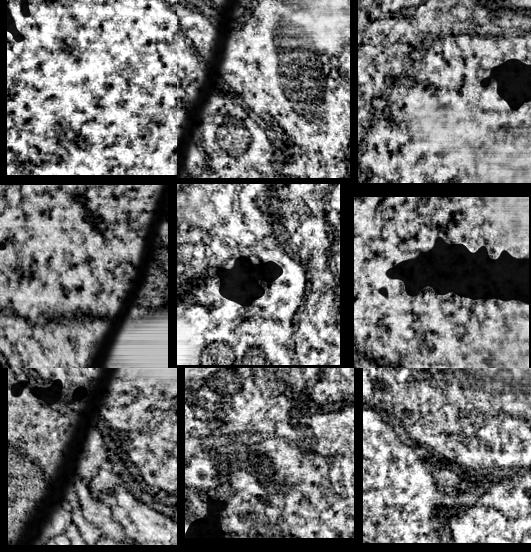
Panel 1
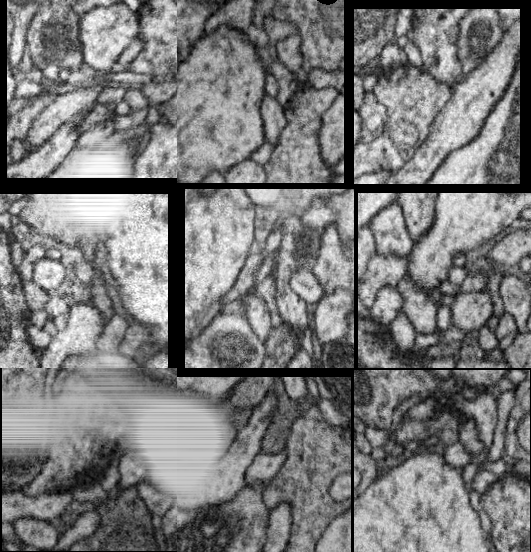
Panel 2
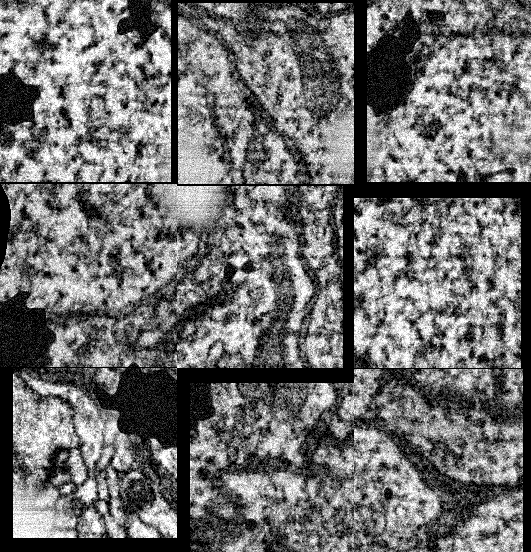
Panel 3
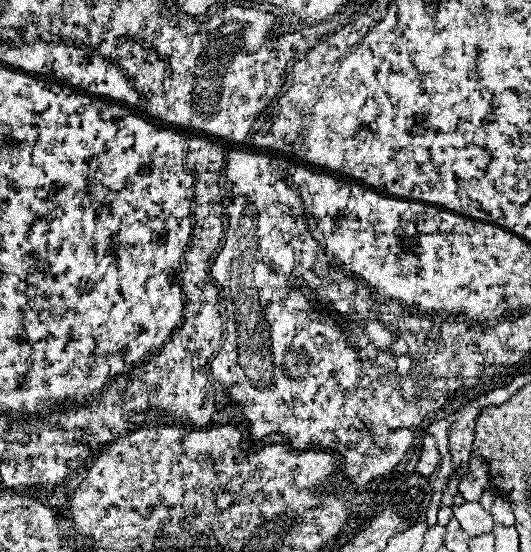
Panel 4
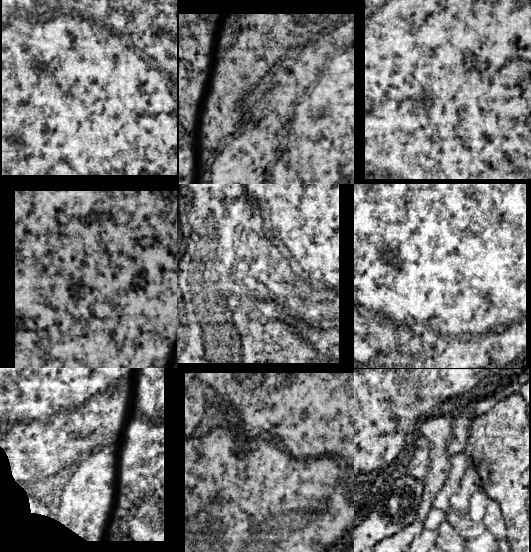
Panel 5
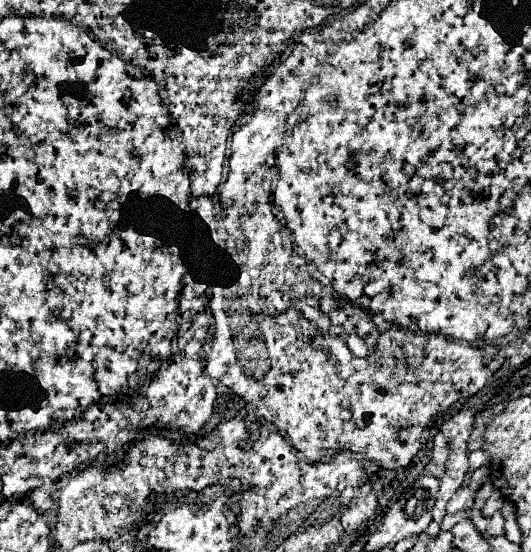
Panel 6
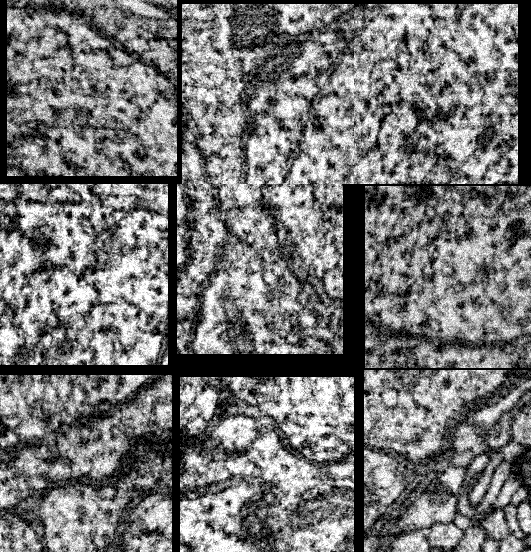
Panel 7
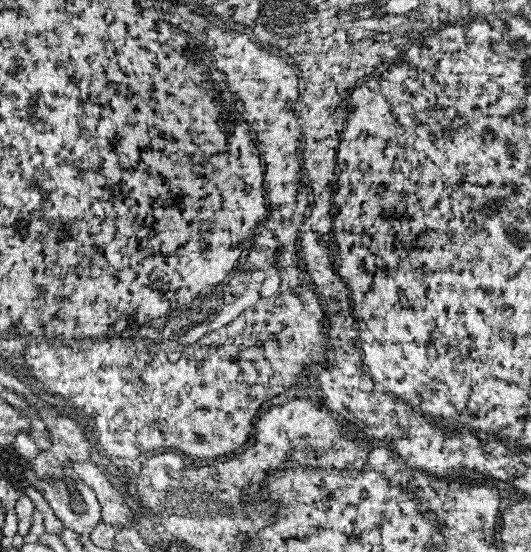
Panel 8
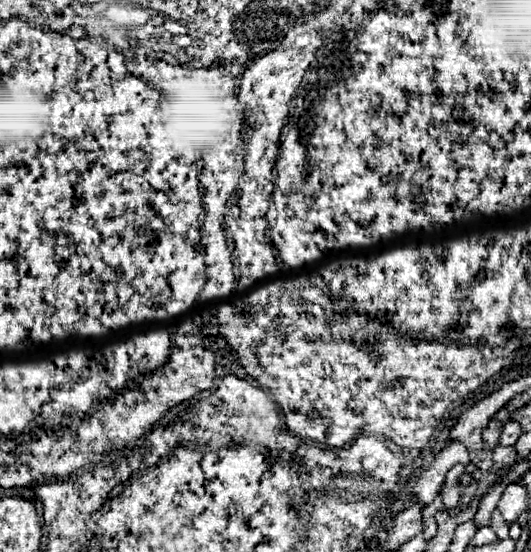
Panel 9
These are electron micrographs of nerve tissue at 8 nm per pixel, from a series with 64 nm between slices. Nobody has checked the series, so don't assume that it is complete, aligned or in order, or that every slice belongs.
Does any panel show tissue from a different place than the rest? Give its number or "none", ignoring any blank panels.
2

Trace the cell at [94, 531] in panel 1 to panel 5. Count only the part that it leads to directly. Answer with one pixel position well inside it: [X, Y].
[419, 550]

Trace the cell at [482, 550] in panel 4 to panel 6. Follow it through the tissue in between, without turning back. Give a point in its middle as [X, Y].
[501, 547]

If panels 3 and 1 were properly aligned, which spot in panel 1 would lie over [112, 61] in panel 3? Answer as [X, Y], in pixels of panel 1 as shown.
[145, 62]

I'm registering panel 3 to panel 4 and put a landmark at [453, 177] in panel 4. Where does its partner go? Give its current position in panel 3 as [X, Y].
[67, 165]

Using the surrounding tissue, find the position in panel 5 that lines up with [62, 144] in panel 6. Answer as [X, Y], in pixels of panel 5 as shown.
[77, 138]

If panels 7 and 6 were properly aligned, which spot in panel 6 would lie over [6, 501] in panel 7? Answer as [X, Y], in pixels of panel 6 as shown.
[15, 491]

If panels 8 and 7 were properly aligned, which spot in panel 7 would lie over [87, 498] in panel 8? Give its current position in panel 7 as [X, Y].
[466, 494]

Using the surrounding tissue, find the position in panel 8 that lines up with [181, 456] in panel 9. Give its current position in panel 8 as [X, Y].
[360, 472]

